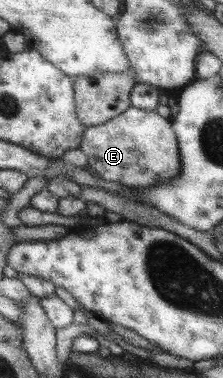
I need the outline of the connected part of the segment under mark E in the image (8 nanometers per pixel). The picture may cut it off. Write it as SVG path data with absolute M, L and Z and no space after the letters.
M129 106L127 110L97 126L85 127L81 135L79 150L87 156L87 168L105 180L119 182L127 187L149 187L171 181L179 173L179 146L169 118L161 117L157 111Z

